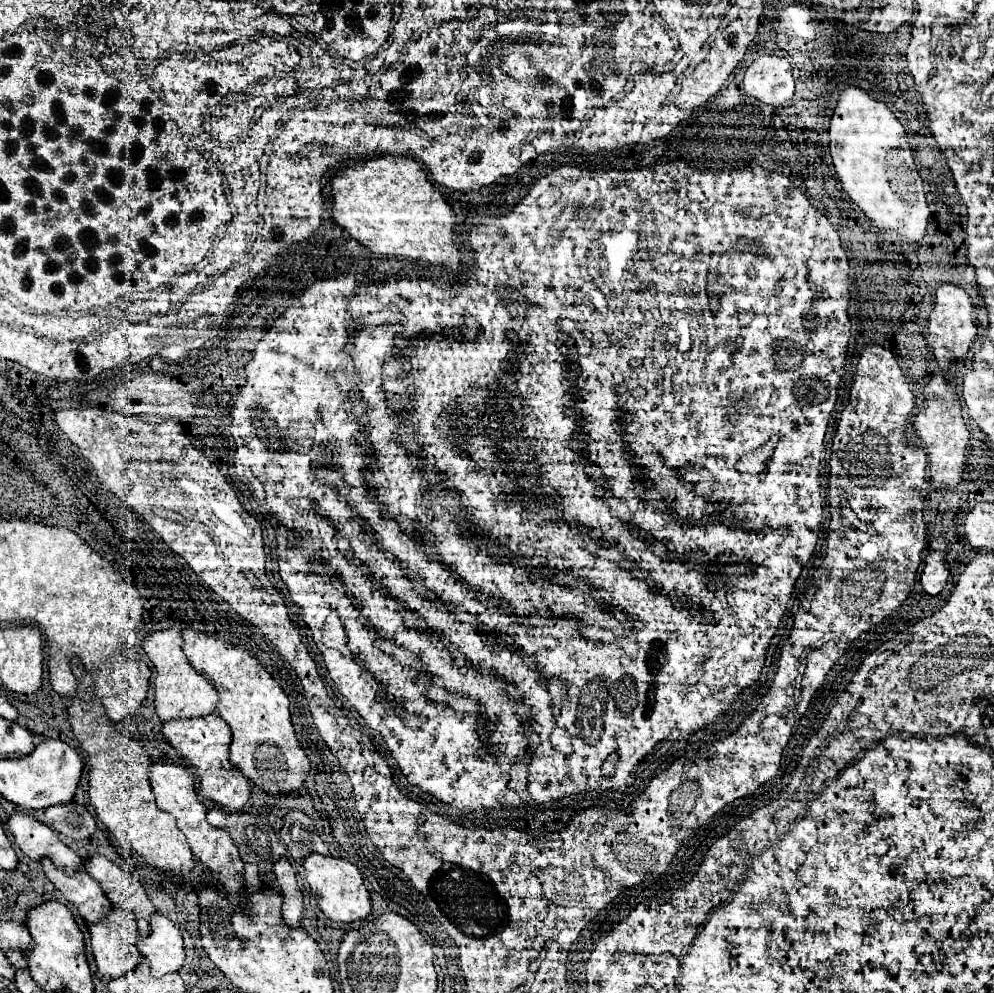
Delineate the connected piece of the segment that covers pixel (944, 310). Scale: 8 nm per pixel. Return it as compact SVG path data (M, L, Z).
M940 283L934 291L934 305L928 319L928 335L932 335L932 353L936 359L964 359L968 353L968 347L972 345L977 335L978 327L972 319L974 305L970 301L970 295L962 291L960 285L954 283Z

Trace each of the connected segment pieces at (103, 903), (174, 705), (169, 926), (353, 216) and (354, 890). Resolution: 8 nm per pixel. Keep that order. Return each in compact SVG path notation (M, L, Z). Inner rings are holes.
M40 859L40 863L54 887L78 909L86 923L98 923L104 917L104 911L110 907L110 903L104 891L100 891L96 879L92 879L86 871L66 875L50 859Z
M178 627L166 629L166 631L154 631L144 637L144 651L154 663L156 677L154 677L154 705L156 715L162 721L178 719L178 717L204 717L210 713L216 713L218 703L218 691L194 671L194 667L188 663L186 655L182 653L182 631Z
M160 913L150 915L150 927L150 935L138 937L138 951L148 959L154 977L174 973L184 965L180 931L168 917Z
M376 157L366 163L358 163L338 173L332 179L332 197L334 211L332 219L340 227L344 227L356 241L366 245L374 253L396 255L404 259L426 259L436 265L442 265L452 271L462 271L460 251L454 243L454 219L456 213L452 205L442 197L442 193L426 179L420 163L412 157Z
M310 853L304 859L304 869L306 869L308 885L314 891L316 903L330 921L354 923L370 915L372 901L360 871L334 871L334 859L330 859L330 855L320 855L320 853Z

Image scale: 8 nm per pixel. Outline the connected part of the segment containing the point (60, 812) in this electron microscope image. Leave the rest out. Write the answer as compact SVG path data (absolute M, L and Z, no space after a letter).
M76 801L48 807L44 813L46 813L48 827L52 827L58 833L62 833L70 839L76 839L76 841L90 837L98 829L96 819L90 813L90 809Z

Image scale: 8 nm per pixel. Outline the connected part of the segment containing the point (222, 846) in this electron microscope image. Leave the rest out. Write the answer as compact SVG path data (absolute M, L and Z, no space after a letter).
M152 763L150 785L152 785L158 807L176 817L178 829L186 835L186 841L188 841L190 849L194 851L196 858L200 859L206 867L210 867L210 871L220 879L220 883L228 893L242 893L244 863L238 857L238 849L232 843L232 839L228 837L228 833L224 829L208 825L206 805L204 805L202 797L196 793L194 775L188 769L176 765L176 763Z

